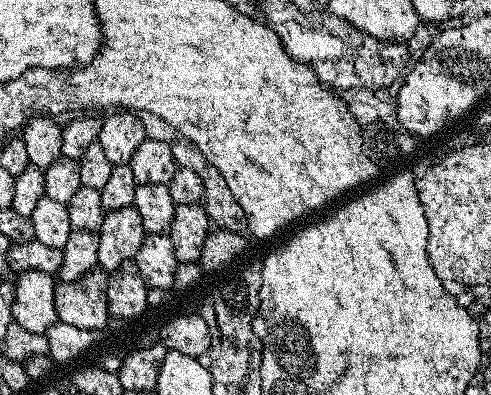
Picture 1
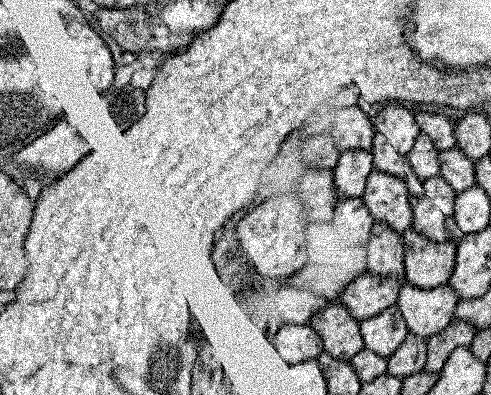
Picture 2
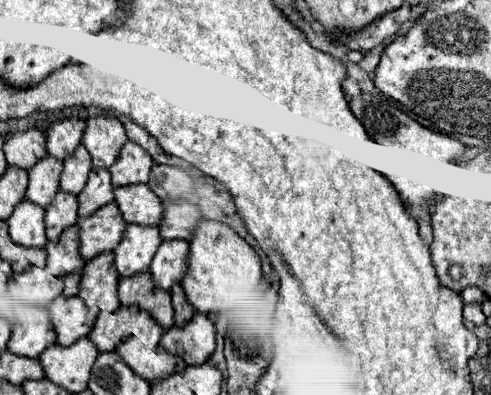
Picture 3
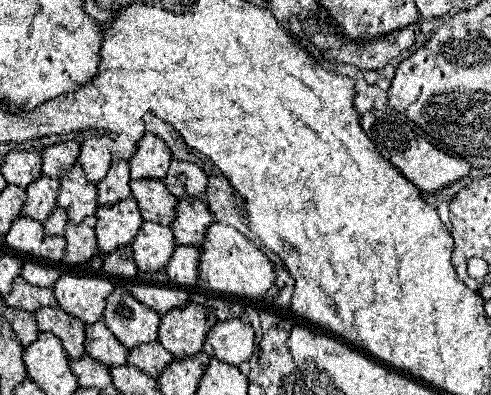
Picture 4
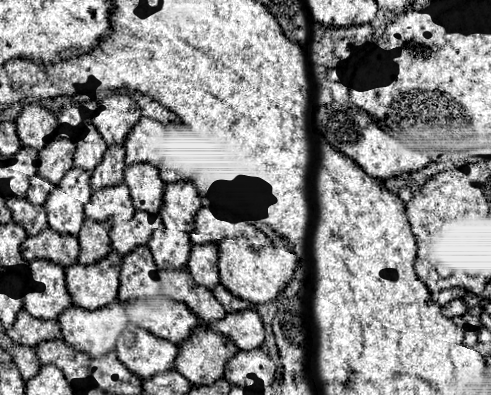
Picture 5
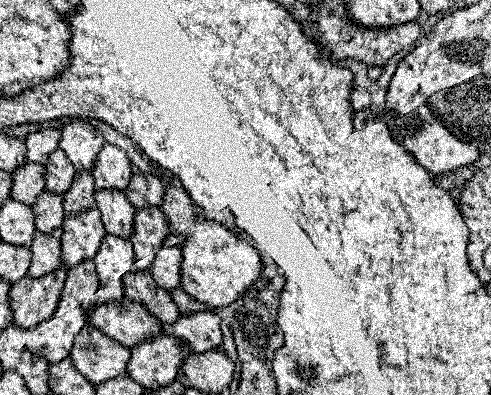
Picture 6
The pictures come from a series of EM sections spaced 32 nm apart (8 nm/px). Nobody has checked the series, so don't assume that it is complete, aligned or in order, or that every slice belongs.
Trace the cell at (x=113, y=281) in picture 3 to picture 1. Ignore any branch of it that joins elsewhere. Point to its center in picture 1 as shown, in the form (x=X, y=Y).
(x=128, y=291)

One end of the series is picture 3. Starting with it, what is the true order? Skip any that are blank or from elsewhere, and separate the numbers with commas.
3, 4, 6, 5, 2, 1

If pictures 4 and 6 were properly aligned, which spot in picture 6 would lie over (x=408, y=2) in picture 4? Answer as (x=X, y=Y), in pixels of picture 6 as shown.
(x=412, y=0)

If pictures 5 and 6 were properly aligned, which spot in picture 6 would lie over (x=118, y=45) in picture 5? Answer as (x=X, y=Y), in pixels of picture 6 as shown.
(x=72, y=73)

